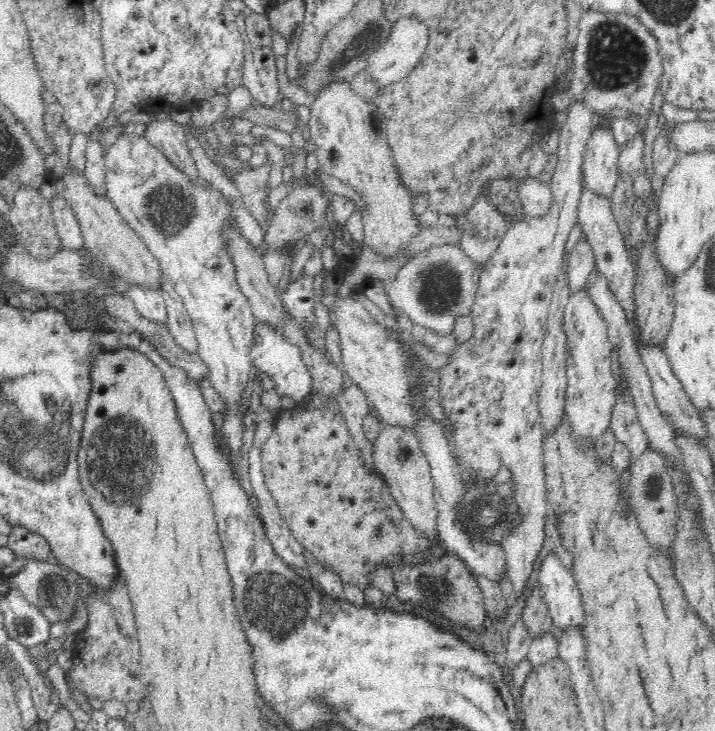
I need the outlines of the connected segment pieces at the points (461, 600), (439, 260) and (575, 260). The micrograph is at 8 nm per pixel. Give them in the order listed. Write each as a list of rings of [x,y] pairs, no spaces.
[[[443,555],[441,558],[431,559],[424,564],[400,564],[393,570],[393,580],[395,584],[395,594],[399,600],[410,600],[415,606],[416,604],[420,604],[425,608],[435,610],[437,614],[441,614],[441,616],[458,623],[462,627],[466,626],[466,628],[468,628],[468,626],[472,626],[471,629],[475,630],[483,628],[483,622],[488,612],[482,600],[482,590],[478,587],[473,572],[458,556]]]
[[[439,245],[430,247],[420,254],[415,254],[409,262],[387,282],[389,301],[395,306],[399,314],[410,319],[413,325],[419,325],[433,330],[439,334],[450,335],[453,333],[458,316],[469,315],[471,306],[474,305],[480,274],[484,265],[474,263],[458,245]]]
[[[581,238],[568,254],[567,276],[571,293],[585,289],[597,270],[592,247],[586,238]]]

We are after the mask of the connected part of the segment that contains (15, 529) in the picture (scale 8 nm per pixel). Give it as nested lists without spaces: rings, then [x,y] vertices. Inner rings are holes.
[[[11,525],[6,546],[14,552],[14,558],[31,557],[44,561],[52,557],[49,542],[39,534],[23,526]]]

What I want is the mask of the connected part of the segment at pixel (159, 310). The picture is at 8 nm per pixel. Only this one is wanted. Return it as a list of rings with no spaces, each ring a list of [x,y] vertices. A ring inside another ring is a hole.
[[[130,285],[126,295],[132,300],[139,314],[158,324],[167,324],[167,306],[162,296],[155,290],[149,290],[142,286]]]

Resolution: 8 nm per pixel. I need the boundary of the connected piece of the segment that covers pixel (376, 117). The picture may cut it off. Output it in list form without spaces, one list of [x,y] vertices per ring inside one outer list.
[[[340,80],[328,82],[315,95],[308,124],[321,172],[351,186],[365,204],[360,210],[364,230],[362,246],[373,248],[386,259],[398,255],[425,225],[413,208],[412,194],[396,172],[387,141],[386,119],[376,105],[356,95],[350,81]]]

